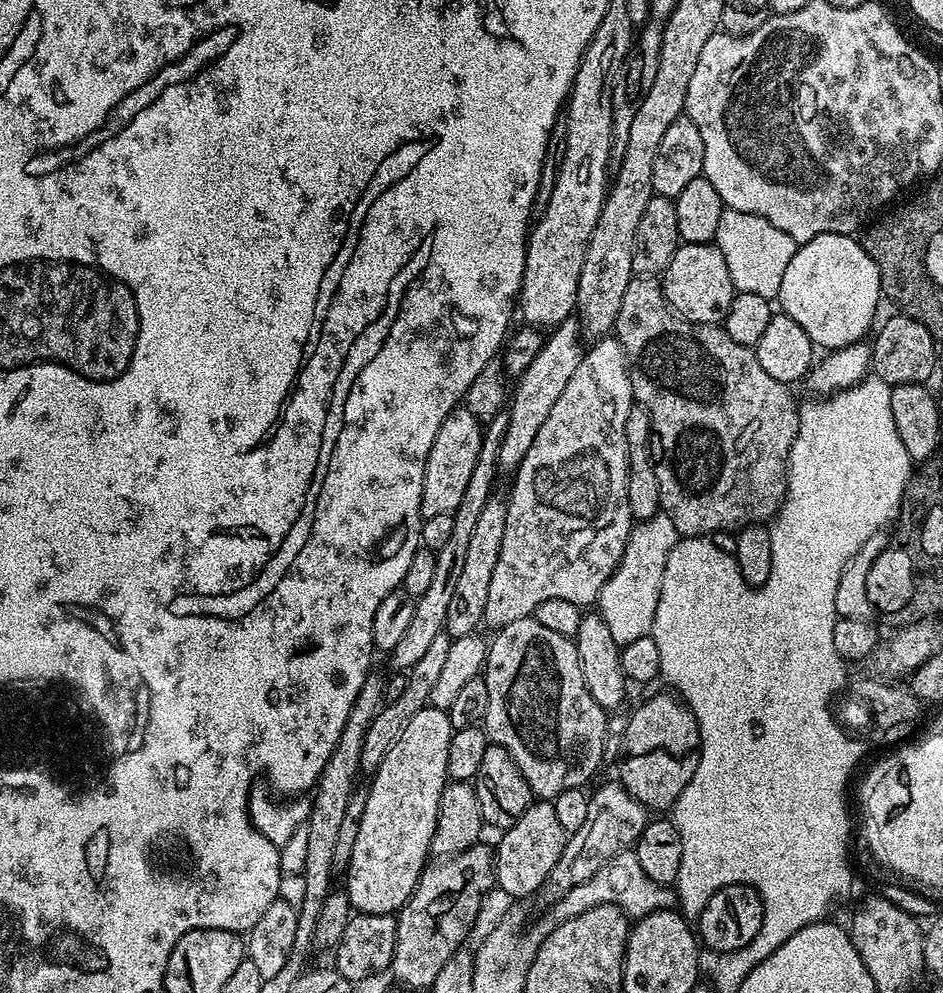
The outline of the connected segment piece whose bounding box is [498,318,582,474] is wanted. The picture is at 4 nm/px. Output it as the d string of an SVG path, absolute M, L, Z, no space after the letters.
M579 319L563 320L547 333L542 350L538 350L538 358L534 358L534 362L530 362L530 366L526 366L526 370L518 378L517 384L520 385L514 388L507 405L508 425L502 438L502 446L498 450L498 468L501 473L515 473L522 458L526 458L526 450L534 446L534 437L542 427L542 422L546 422L554 402L562 398L562 390L566 390L566 382L570 382L574 370L578 370L578 362L582 355L580 344L582 345L582 337Z

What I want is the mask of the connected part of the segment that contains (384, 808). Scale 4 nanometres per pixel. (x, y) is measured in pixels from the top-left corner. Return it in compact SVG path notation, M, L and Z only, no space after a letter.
M429 706L418 710L418 714L410 718L406 730L402 730L398 742L390 746L390 754L382 758L382 766L378 766L378 770L371 777L372 784L367 785L366 810L362 810L362 822L358 826L358 842L354 842L354 854L350 858L346 873L348 901L357 913L396 914L411 898L420 875L424 873L430 860L438 806L448 780L446 750L450 750L453 731L445 709Z

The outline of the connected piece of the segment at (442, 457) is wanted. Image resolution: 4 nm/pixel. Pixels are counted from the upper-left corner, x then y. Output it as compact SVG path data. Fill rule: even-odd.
M458 406L446 417L426 458L426 474L420 503L421 517L434 518L434 514L456 511L458 502L462 502L462 494L466 494L466 486L470 483L474 462L478 462L478 450L483 441L482 421L470 414L468 408Z

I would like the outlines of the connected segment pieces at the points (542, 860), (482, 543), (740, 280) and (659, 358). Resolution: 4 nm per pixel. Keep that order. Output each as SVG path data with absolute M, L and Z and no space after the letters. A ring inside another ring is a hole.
M532 803L514 826L503 829L501 836L504 837L500 845L494 848L495 887L501 888L508 896L532 896L539 888L543 889L562 854L566 839L566 833L554 815L552 803Z
M493 491L490 498L486 498L486 506L482 506L482 514L478 514L478 523L466 546L466 563L462 566L462 574L454 586L454 594L450 598L450 607L446 610L444 627L447 635L455 638L458 636L471 636L481 627L486 610L486 597L490 595L490 577L494 574L494 565L498 563L498 550L502 550L502 534L506 534L506 510L508 509L508 492Z
M725 208L714 243L722 250L722 258L726 258L726 267L730 270L732 287L736 292L762 294L762 298L771 301L779 297L782 274L786 274L786 266L790 266L790 258L794 258L798 247L790 234L766 222L766 218Z
M648 274L637 275L626 286L626 294L622 294L622 306L618 310L614 336L620 341L620 345L624 347L624 352L628 356L635 403L645 408L652 420L654 440L658 445L656 473L658 474L660 506L670 518L670 522L674 522L677 537L708 538L713 532L736 532L748 524L771 521L779 512L780 505L784 503L784 494L788 491L788 455L800 429L800 408L792 397L793 389L789 385L778 382L778 378L770 378L762 362L758 362L755 348L747 348L742 346L742 342L734 342L734 338L730 338L730 334L726 334L726 330L720 324L695 324L682 316L677 316L668 306L668 299L664 296L661 281Z

